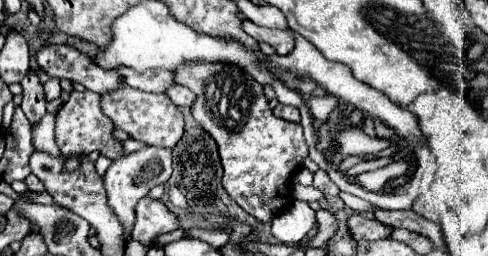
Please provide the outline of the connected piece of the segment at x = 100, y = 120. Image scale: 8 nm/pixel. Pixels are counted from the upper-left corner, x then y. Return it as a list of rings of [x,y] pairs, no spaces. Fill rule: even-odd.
[[[72,92],[70,100],[62,104],[62,108],[56,112],[56,144],[60,146],[60,152],[64,156],[80,156],[98,152],[100,156],[106,156],[110,160],[118,160],[124,156],[122,142],[114,138],[114,122],[102,112],[100,96],[96,92]]]

